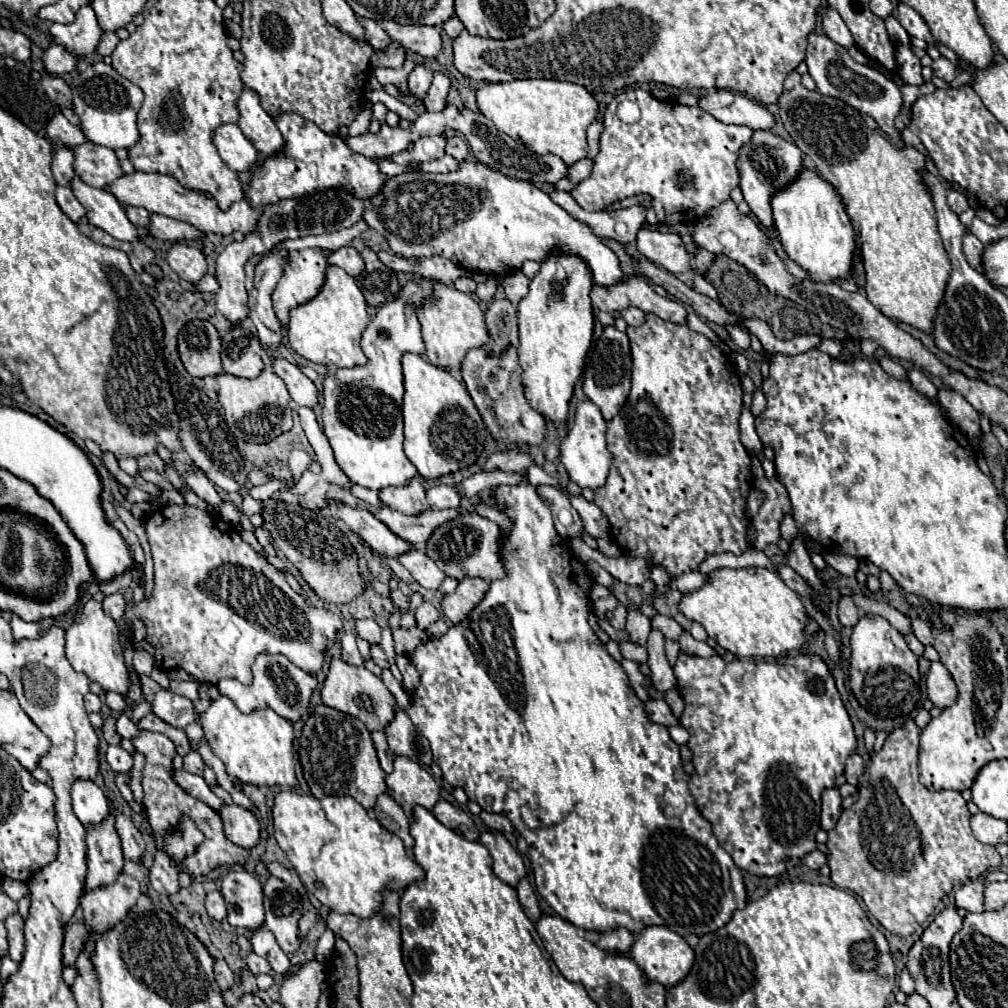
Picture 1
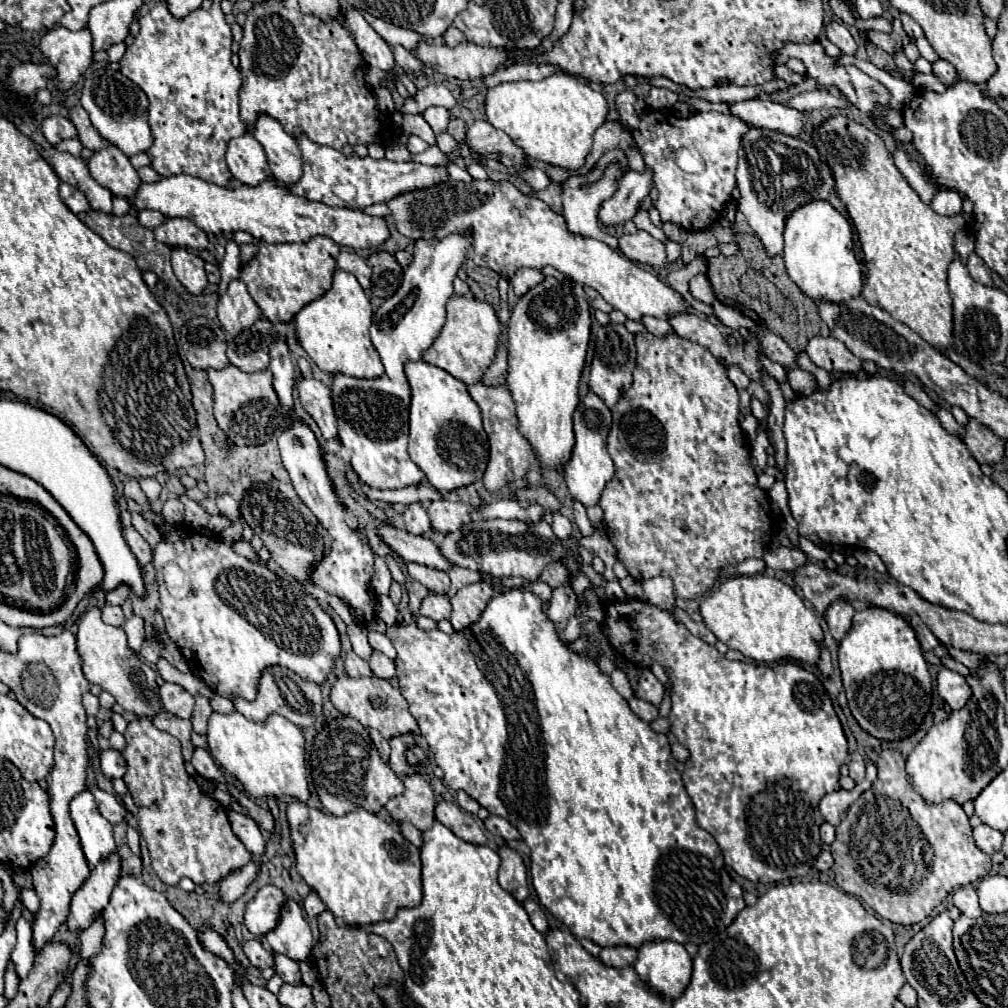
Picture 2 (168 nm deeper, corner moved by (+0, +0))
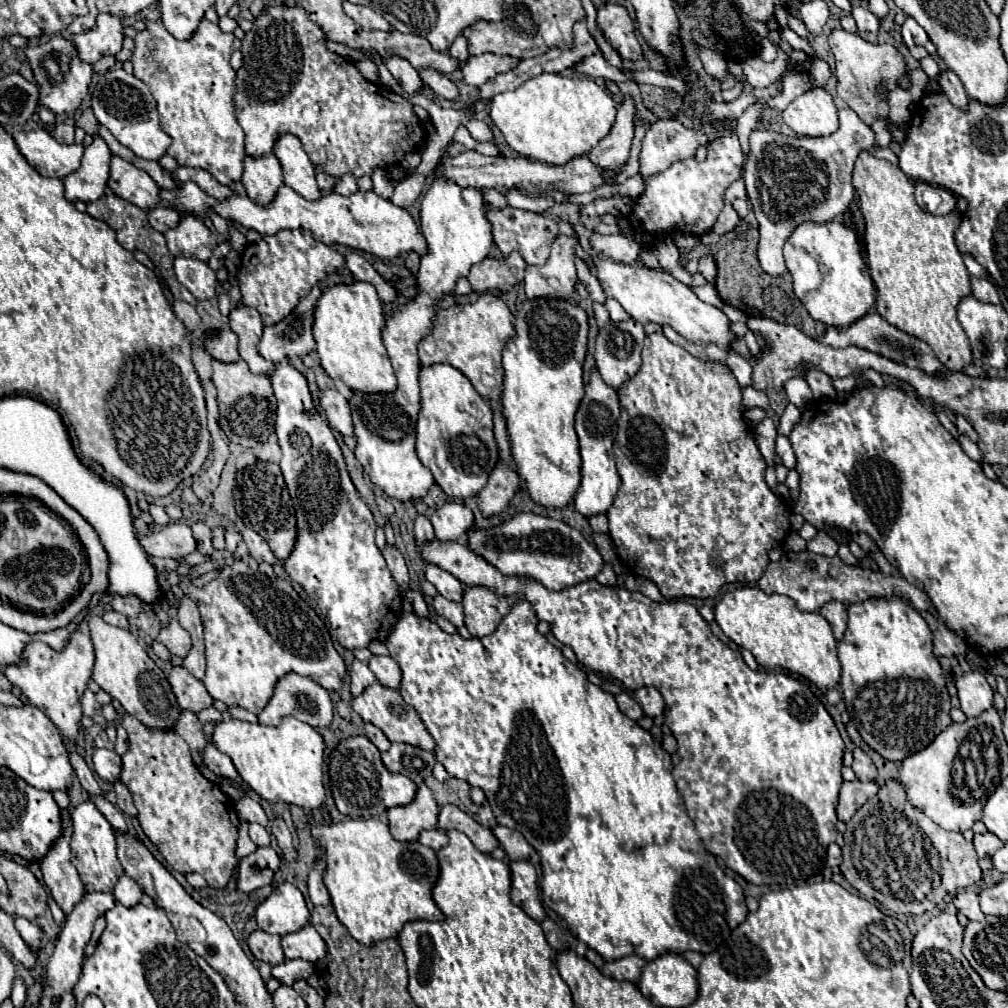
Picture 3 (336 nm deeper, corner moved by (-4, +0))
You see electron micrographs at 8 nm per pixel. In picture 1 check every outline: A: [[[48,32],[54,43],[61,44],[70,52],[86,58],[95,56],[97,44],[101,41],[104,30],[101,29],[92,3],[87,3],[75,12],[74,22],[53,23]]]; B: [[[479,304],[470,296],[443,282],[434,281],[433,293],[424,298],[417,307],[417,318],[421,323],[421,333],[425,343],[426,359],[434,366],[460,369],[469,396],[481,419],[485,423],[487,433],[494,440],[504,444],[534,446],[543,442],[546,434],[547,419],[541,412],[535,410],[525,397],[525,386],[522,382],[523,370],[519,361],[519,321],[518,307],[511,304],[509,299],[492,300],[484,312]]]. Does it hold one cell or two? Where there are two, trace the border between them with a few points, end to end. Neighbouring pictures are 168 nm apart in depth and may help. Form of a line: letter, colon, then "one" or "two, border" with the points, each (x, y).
A: one
B: two, border (484, 312), (483, 321), (489, 340), (476, 347), (471, 347), (462, 357), (460, 368)

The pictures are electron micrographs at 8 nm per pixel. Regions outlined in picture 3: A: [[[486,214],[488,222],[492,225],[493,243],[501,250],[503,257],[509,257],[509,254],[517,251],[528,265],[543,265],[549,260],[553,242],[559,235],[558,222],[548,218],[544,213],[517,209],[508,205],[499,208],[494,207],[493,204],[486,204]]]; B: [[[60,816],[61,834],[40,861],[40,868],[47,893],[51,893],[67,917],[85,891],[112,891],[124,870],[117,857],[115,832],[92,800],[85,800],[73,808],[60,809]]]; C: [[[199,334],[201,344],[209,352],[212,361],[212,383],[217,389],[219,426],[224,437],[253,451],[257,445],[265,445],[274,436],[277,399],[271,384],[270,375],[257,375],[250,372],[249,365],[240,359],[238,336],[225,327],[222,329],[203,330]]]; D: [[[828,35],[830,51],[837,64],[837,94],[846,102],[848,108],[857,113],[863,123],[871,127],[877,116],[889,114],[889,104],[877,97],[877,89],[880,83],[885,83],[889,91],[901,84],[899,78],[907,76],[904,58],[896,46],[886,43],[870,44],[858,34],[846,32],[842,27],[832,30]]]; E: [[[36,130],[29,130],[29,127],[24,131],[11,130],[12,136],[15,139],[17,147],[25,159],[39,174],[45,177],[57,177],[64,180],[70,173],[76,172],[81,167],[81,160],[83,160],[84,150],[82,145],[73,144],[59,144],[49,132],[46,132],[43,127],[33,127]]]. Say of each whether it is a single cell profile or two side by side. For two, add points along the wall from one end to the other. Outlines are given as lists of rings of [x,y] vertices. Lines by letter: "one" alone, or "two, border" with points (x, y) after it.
A: one
B: two, border (71, 808), (70, 862), (76, 869), (85, 890)
C: two, border (239, 359), (230, 362), (214, 358), (211, 360)
D: one
E: one

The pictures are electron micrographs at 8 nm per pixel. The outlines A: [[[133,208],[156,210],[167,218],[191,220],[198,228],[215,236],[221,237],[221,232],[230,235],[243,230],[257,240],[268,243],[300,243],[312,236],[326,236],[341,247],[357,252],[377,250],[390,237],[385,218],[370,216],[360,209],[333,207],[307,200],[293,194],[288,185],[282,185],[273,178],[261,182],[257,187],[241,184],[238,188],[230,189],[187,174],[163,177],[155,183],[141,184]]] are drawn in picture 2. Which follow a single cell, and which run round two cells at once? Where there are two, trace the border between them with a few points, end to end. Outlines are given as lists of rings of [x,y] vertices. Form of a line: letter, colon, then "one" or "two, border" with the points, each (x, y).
A: one

